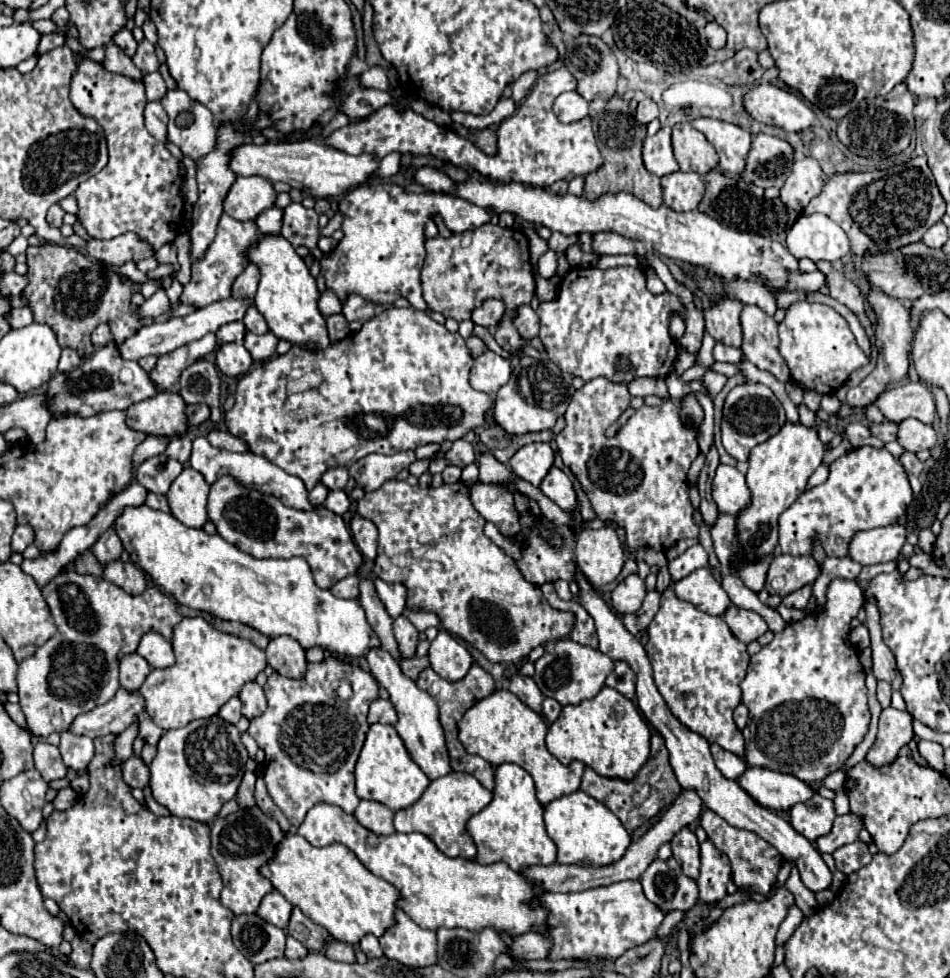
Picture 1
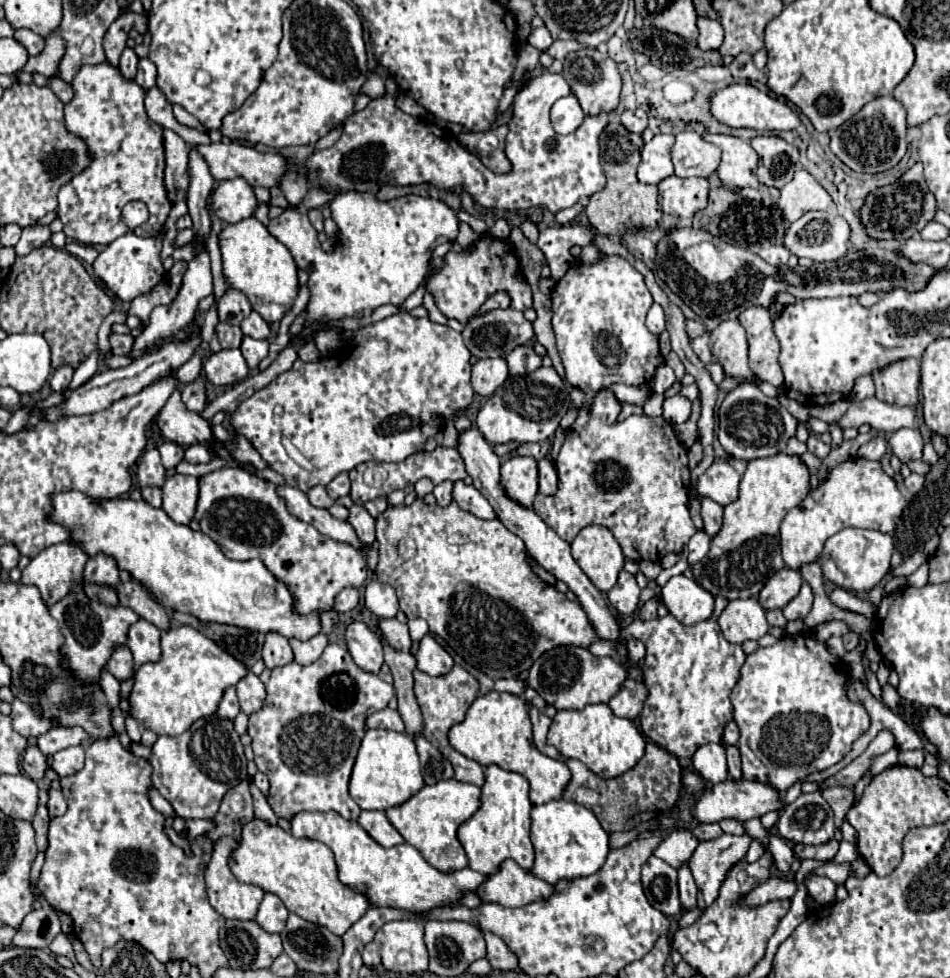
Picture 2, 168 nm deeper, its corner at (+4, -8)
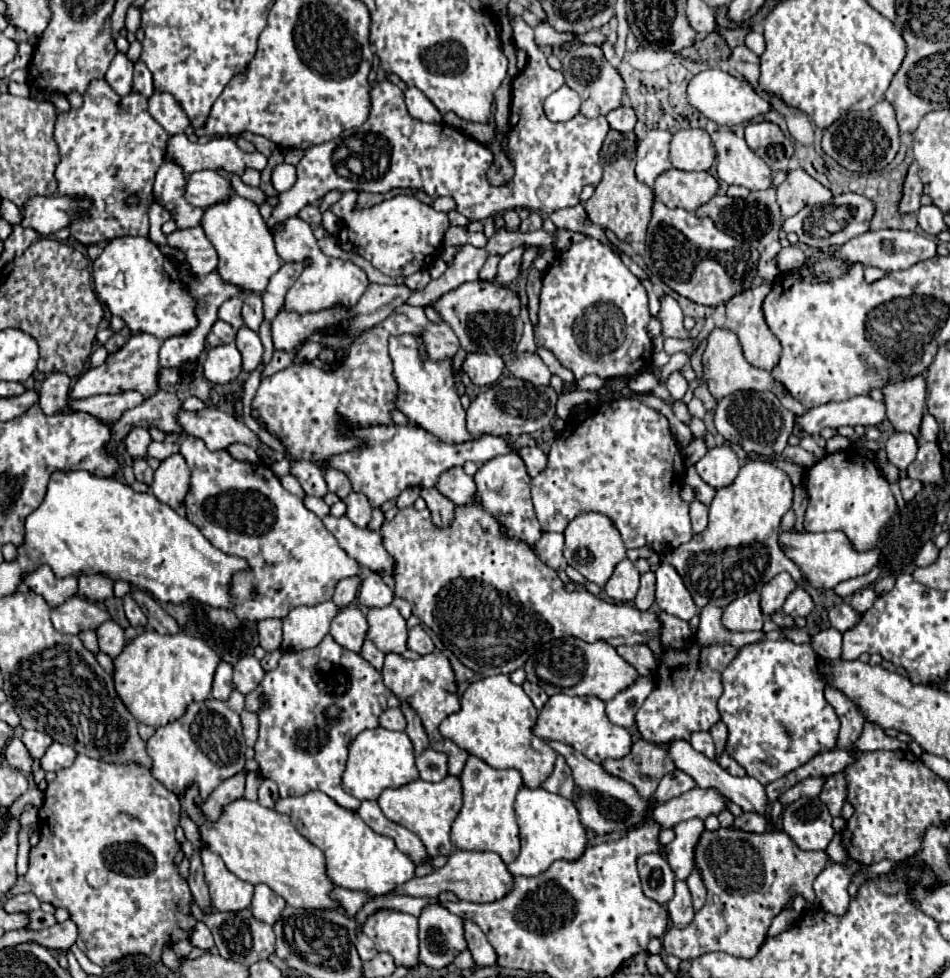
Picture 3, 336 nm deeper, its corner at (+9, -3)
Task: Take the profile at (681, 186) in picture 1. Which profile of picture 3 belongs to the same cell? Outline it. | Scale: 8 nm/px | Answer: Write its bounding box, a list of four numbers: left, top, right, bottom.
[652,168,718,212]

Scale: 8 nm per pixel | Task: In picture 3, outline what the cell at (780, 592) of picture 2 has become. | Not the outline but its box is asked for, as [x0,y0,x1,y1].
[760,572,796,616]

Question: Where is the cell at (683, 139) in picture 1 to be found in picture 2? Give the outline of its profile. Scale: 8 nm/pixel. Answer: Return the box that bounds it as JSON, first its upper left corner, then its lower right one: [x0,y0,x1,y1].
[673,131,721,177]

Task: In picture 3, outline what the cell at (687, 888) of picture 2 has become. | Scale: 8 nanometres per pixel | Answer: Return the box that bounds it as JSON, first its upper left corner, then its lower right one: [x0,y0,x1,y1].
[668,880,694,926]

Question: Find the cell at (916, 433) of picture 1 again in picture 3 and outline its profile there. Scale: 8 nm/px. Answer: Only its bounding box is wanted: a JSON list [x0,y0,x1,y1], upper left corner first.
[886,432,918,468]

